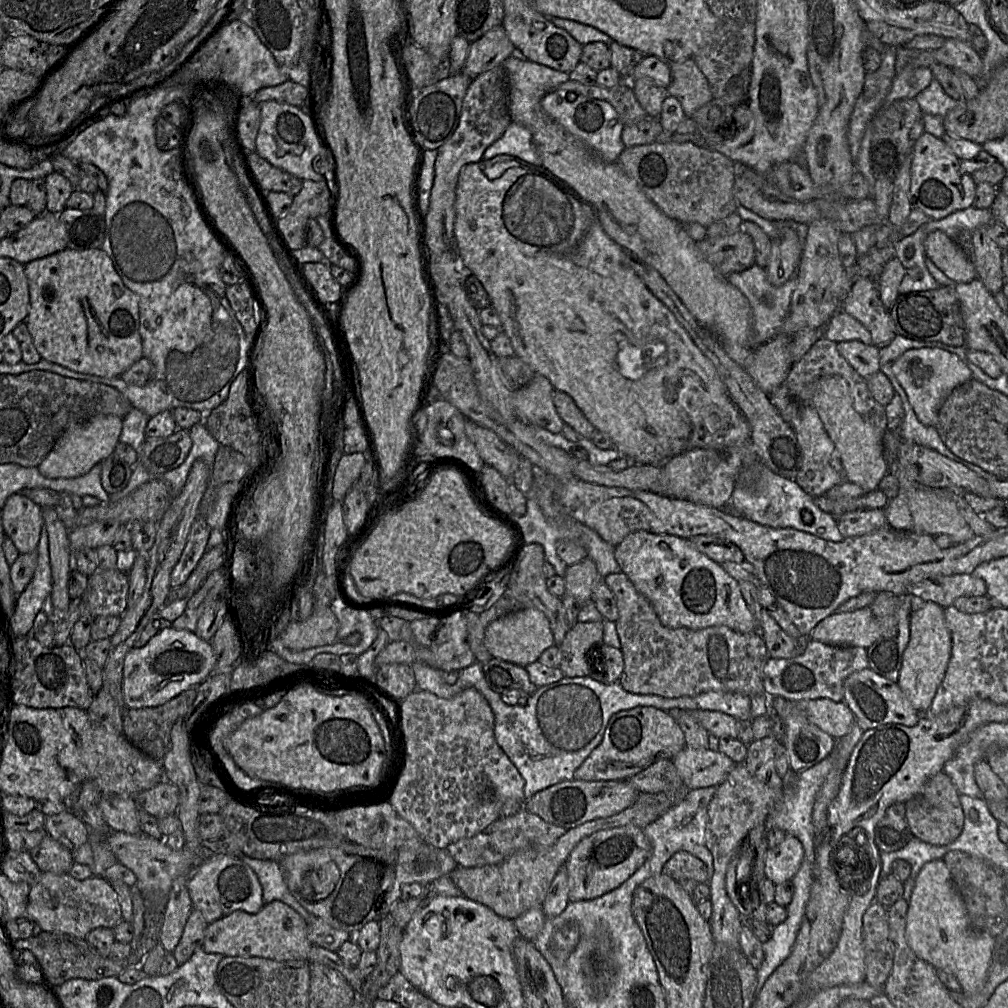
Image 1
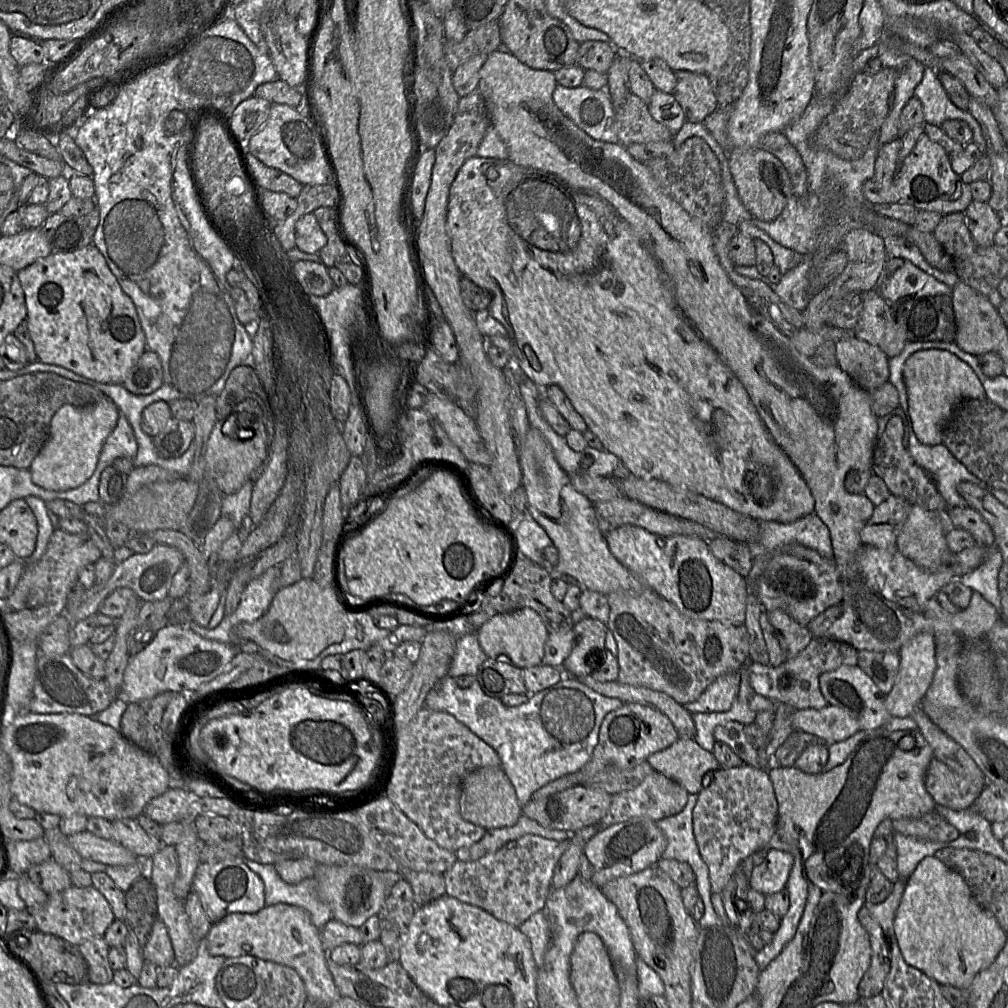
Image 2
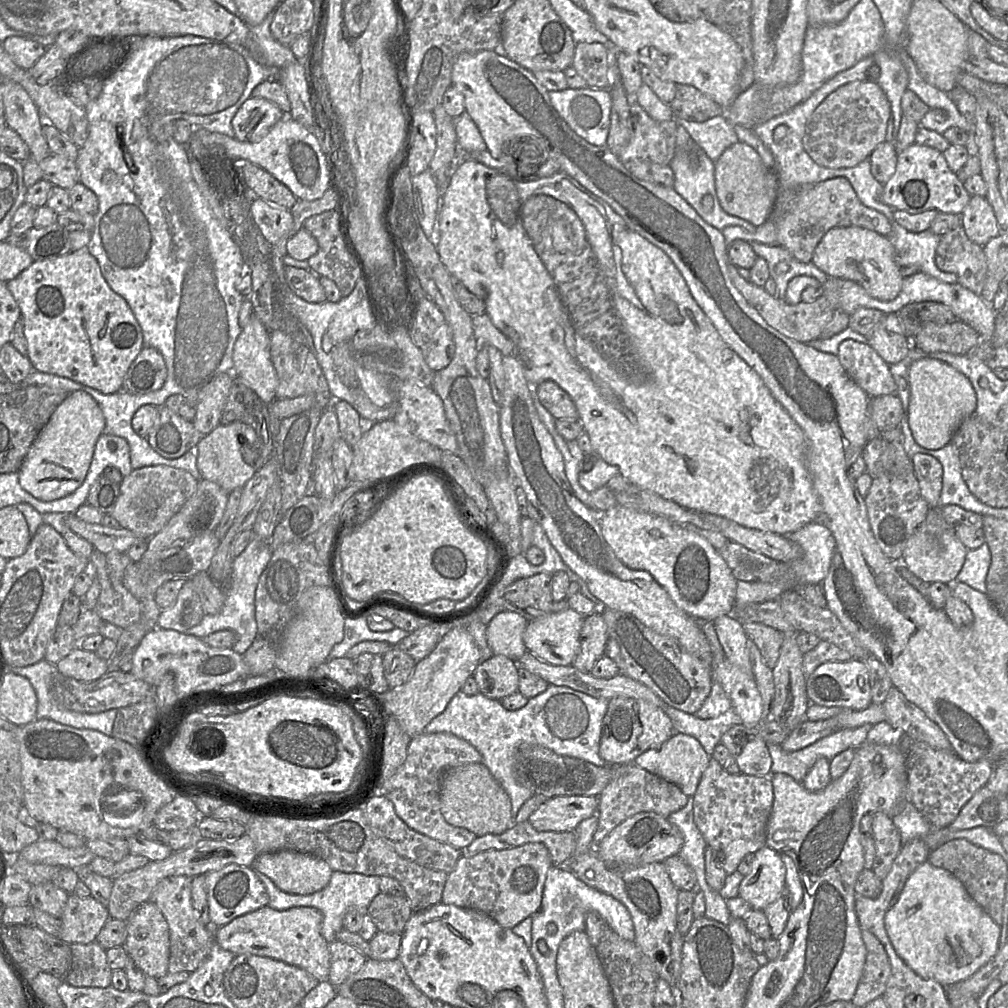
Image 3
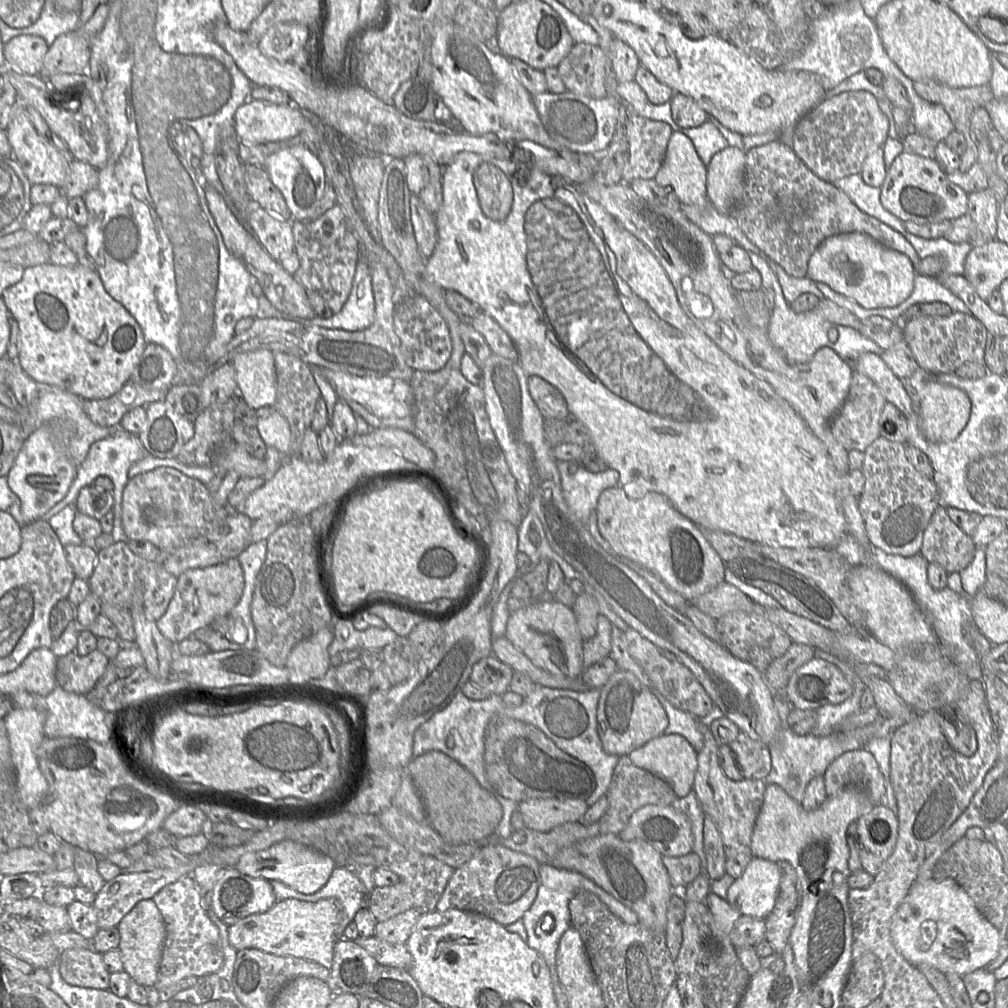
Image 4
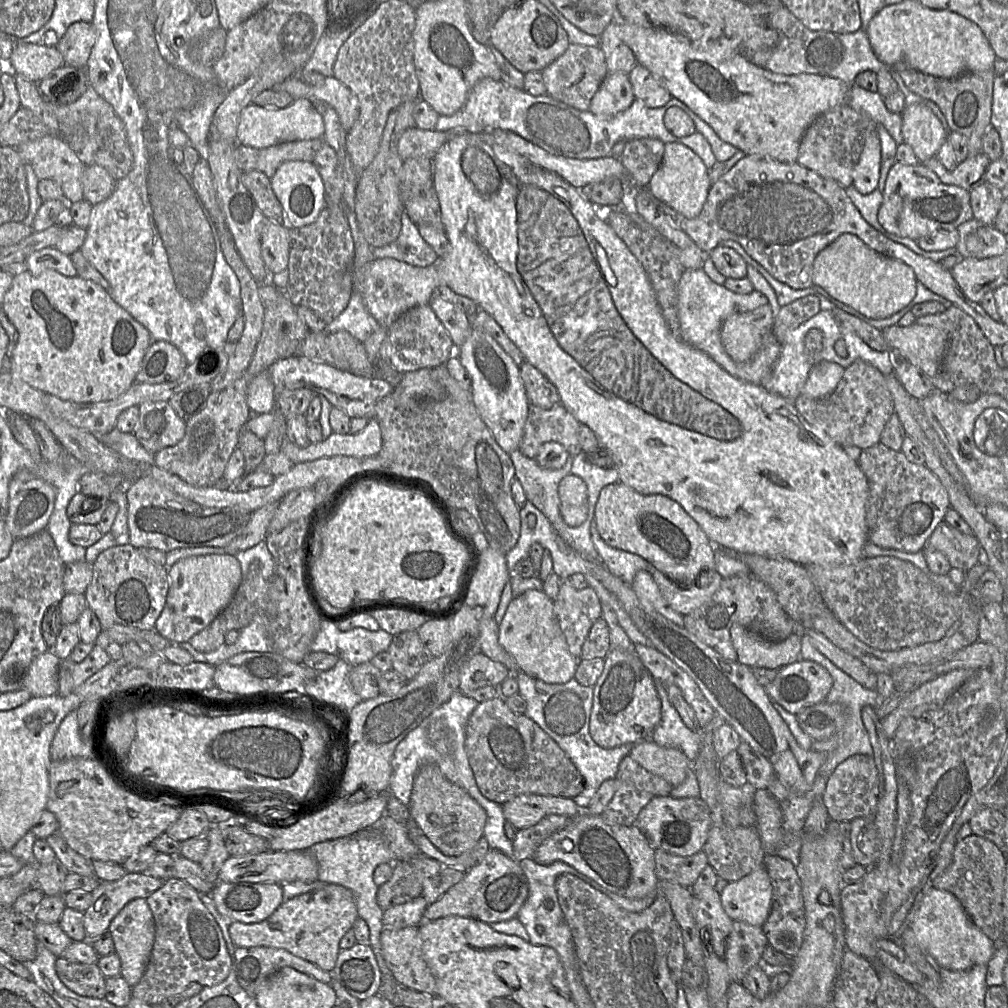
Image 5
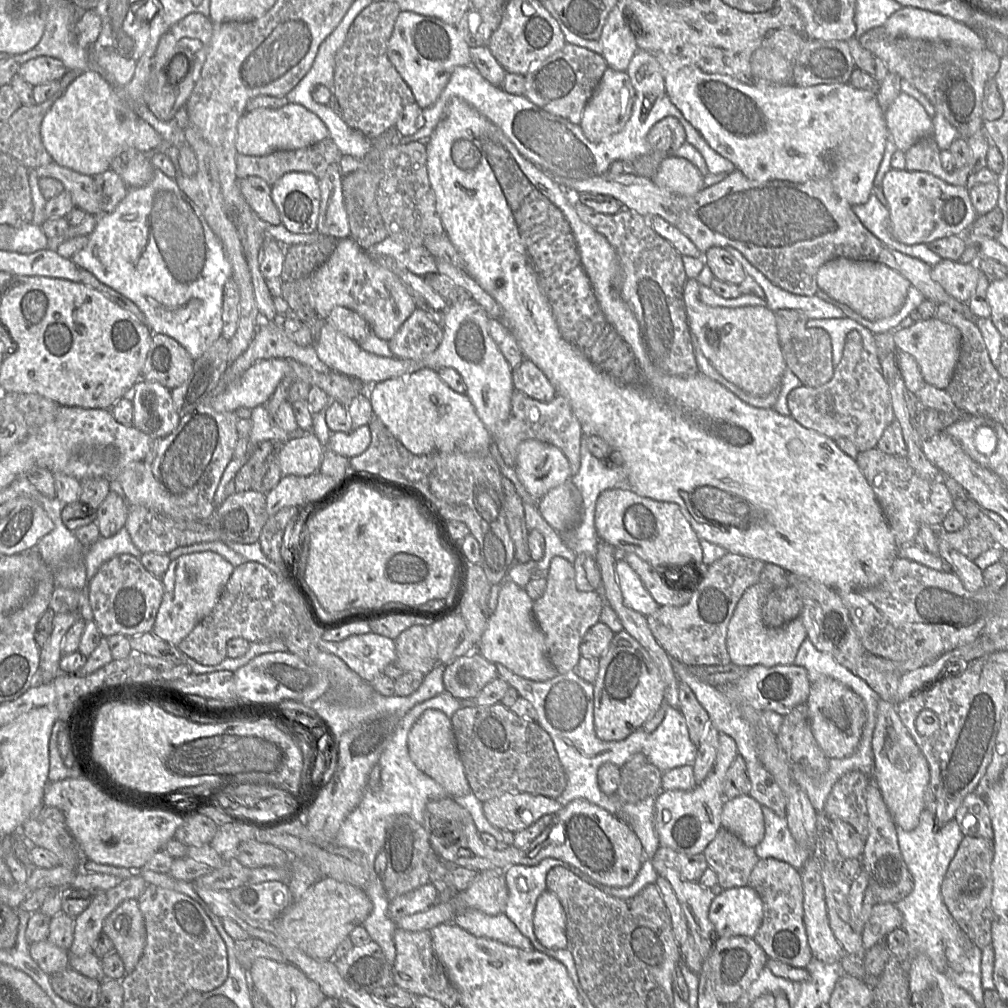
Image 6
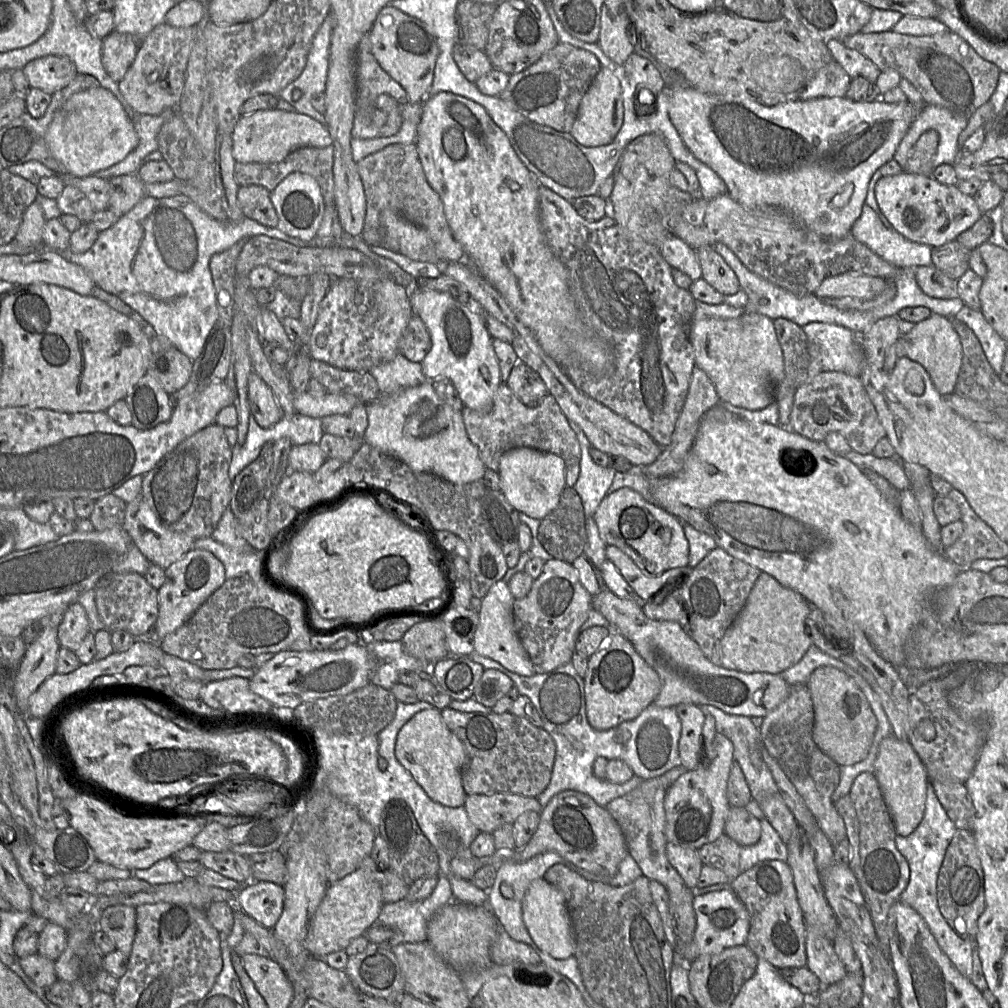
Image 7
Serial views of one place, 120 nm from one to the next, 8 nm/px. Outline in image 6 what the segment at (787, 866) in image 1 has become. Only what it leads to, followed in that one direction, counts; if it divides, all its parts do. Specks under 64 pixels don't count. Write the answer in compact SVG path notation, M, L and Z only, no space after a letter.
M748 885L725 889L712 900L708 918L713 924L716 938L753 938L763 919L762 900Z

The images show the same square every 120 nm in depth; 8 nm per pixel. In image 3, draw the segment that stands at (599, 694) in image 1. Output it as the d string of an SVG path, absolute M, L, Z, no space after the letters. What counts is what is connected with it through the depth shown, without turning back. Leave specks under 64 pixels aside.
M549 685L543 693L530 698L524 707L510 711L499 700L481 693L469 696L460 690L445 710L426 725L424 732L450 733L474 746L482 755L482 763L509 795L515 823L522 805L534 796L516 778L521 751L527 747L541 746L559 755L582 759L598 767L606 766L599 749L608 704L609 699L595 698L566 686Z

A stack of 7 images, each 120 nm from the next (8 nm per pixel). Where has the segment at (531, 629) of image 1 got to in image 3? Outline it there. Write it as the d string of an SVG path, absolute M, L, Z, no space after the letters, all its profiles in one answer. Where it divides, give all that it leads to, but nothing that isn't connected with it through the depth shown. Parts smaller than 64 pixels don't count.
M513 611L496 614L486 626L486 639L493 655L504 655L518 661L528 650L523 634L528 618Z

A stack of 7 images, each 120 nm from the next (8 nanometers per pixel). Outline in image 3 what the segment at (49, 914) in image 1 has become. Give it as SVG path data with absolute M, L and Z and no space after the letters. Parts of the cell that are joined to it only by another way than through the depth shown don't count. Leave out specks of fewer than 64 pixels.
M69 894L68 901L60 917L61 929L58 937L71 945L91 944L110 919L107 907L92 896L79 897Z

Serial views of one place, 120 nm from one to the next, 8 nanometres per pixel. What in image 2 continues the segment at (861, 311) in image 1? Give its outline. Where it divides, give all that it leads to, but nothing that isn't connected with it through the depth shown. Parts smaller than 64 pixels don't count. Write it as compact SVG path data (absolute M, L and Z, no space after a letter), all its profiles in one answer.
M876 288L863 293L862 313L853 332L858 339L878 347L888 358L898 355L906 344L906 337L892 316L891 304Z

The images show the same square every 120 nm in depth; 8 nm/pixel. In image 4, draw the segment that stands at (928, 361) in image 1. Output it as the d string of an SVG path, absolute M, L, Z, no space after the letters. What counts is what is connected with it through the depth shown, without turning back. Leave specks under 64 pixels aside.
M928 381L921 390L920 427L934 443L955 440L969 421L971 400L960 388Z

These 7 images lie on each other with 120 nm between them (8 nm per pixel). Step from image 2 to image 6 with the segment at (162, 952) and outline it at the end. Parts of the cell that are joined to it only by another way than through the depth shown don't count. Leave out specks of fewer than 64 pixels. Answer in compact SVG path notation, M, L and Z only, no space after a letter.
M129 899L118 905L105 919L102 933L112 941L114 951L123 961L126 974L131 973L139 962L146 943L145 921L138 900Z

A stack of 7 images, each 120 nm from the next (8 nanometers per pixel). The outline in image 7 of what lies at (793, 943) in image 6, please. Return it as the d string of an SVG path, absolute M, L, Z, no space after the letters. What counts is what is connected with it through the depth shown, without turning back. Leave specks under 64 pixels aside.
M779 860L759 862L733 879L728 887L749 913L750 928L745 945L758 959L777 969L806 967L806 926L789 865Z

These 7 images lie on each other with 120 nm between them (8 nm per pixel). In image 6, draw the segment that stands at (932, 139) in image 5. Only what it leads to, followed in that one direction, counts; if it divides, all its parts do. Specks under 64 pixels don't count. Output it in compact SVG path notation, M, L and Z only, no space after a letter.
M901 92L885 110L889 135L898 150L905 152L920 139L933 135L932 118L923 106L912 96Z

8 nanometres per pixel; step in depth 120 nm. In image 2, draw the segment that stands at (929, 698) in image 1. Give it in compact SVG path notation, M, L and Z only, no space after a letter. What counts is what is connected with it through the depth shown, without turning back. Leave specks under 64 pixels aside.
M922 632L902 646L897 679L885 700L885 707L893 717L910 716L915 708L920 707L934 679L936 668L936 641L931 633Z

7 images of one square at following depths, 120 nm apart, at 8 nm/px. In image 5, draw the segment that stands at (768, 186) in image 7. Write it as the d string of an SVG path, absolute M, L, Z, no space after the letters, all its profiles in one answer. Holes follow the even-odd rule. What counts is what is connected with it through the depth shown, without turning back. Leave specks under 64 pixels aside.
M618 14L615 15L613 20L616 21L619 25L621 38L624 43L633 51L637 63L648 69L652 76L669 91L672 97L675 97L676 99L683 102L693 113L698 115L702 120L710 125L724 142L733 145L738 150L744 152L745 155L756 154L770 157L780 162L797 162L800 143L807 128L819 115L846 102L848 99L848 91L851 84L847 84L838 78L834 78L829 75L806 73L798 75L777 74L765 67L761 67L753 63L741 54L736 54L728 59L716 59L713 55L692 46L684 35L676 35L673 31L665 27L651 27L631 24L622 20ZM874 131L866 138L861 155L853 168L852 185L861 194L869 194L877 188L881 164L881 143L878 132Z

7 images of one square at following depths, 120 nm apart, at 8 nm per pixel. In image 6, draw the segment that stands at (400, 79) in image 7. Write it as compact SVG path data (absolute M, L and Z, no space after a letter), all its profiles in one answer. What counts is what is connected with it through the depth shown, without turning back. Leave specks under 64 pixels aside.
M411 11L399 13L388 41L387 55L422 109L436 103L456 67L470 65L470 47L456 26Z

